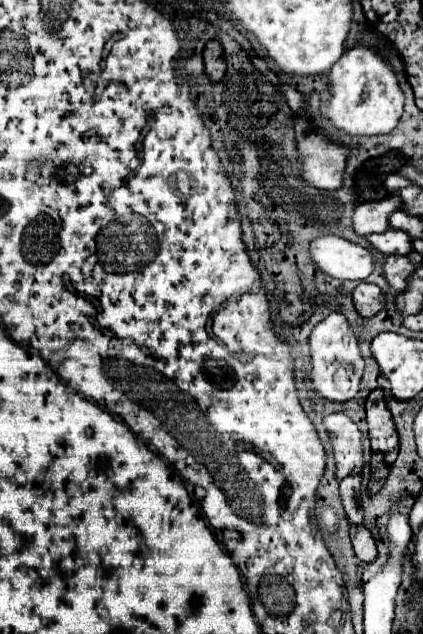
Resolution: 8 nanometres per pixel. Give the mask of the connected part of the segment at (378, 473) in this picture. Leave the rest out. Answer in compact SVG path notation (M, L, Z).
M374 452L372 460L370 460L370 482L368 482L370 494L376 494L384 486L388 472L390 472L390 466L384 462L384 456Z

